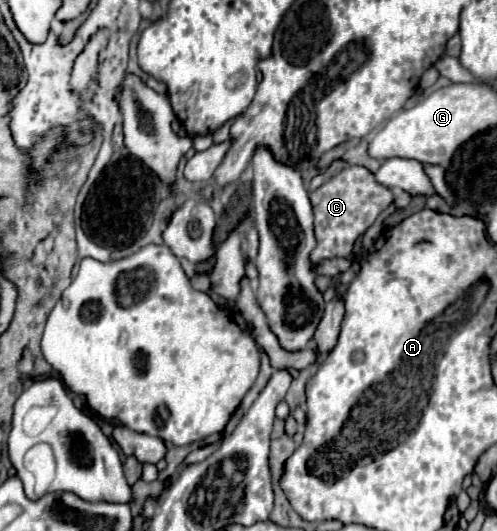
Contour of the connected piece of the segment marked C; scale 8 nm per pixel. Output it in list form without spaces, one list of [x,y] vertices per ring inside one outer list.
[[[347,166],[327,184],[319,186],[311,194],[311,206],[315,214],[315,238],[317,238],[317,246],[311,252],[313,266],[317,266],[325,258],[349,256],[357,236],[363,234],[377,220],[377,216],[385,212],[391,204],[393,204],[393,190],[387,190],[387,186],[379,186],[379,182],[375,182],[375,174],[365,166]]]

